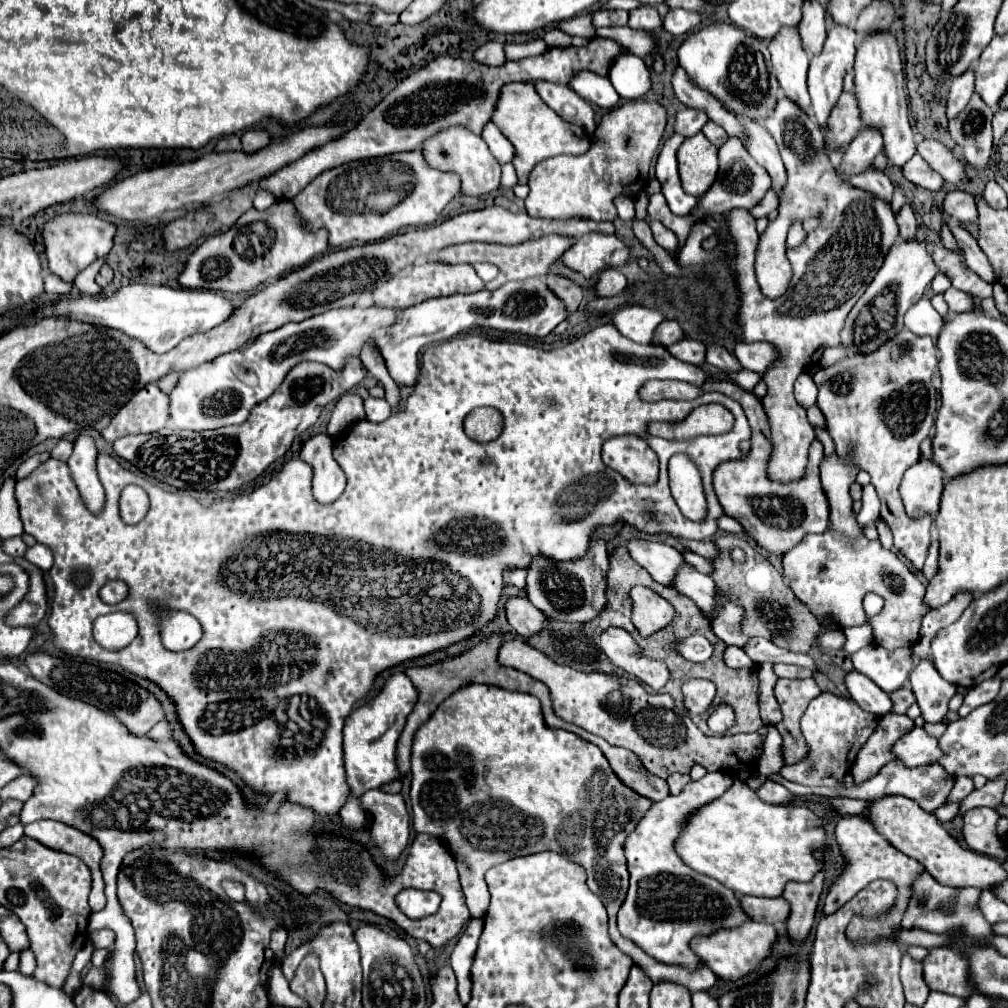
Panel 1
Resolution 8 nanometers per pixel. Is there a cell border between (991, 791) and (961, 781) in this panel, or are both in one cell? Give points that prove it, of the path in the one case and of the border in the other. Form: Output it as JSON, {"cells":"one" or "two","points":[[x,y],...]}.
{"cells":"two","points":[[961,802],[964,798],[966,798],[966,796],[970,795],[970,792],[972,792],[972,790],[975,789]]}

